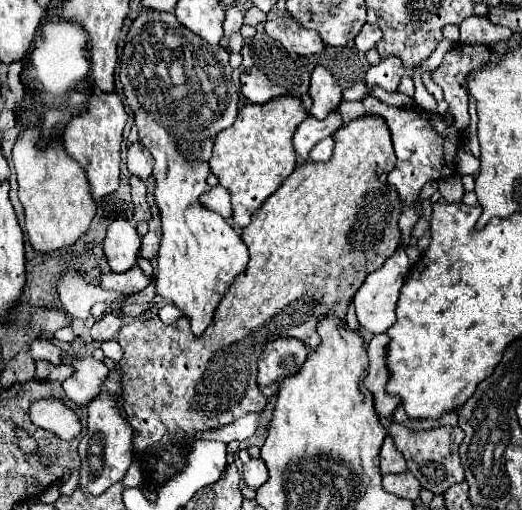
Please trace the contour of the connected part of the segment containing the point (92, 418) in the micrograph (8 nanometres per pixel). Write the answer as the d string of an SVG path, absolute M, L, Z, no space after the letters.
M113 370L103 386L103 392L89 402L87 406L87 434L79 442L79 456L81 456L81 468L79 468L79 488L83 488L89 494L103 494L109 486L119 482L133 460L131 440L133 430L131 426L121 418L117 408L117 398L121 394L121 382L119 382L119 370Z

